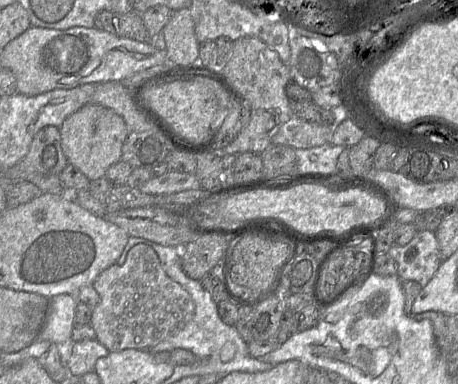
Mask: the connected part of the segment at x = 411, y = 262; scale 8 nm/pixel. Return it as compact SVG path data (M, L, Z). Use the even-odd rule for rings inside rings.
M418 231L406 245L394 244L388 254L397 263L397 275L401 281L416 281L422 287L441 264L440 246L432 231Z

